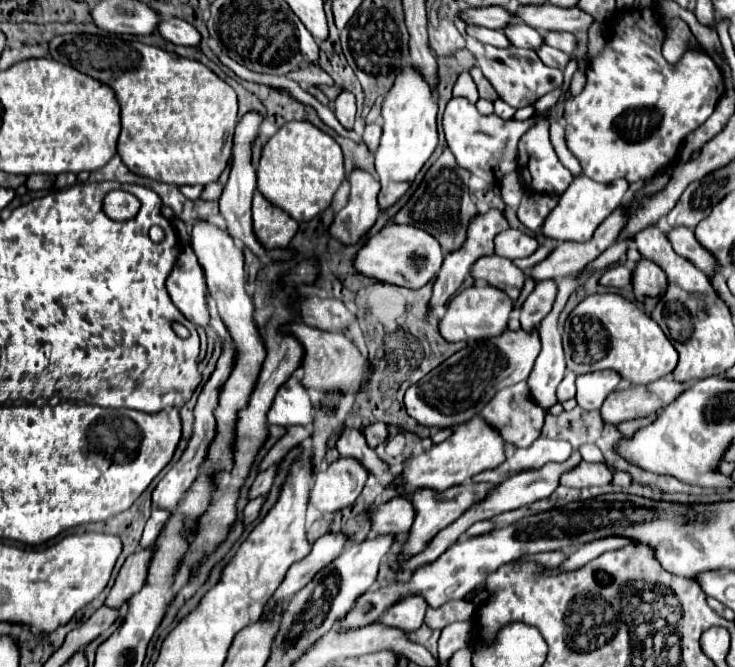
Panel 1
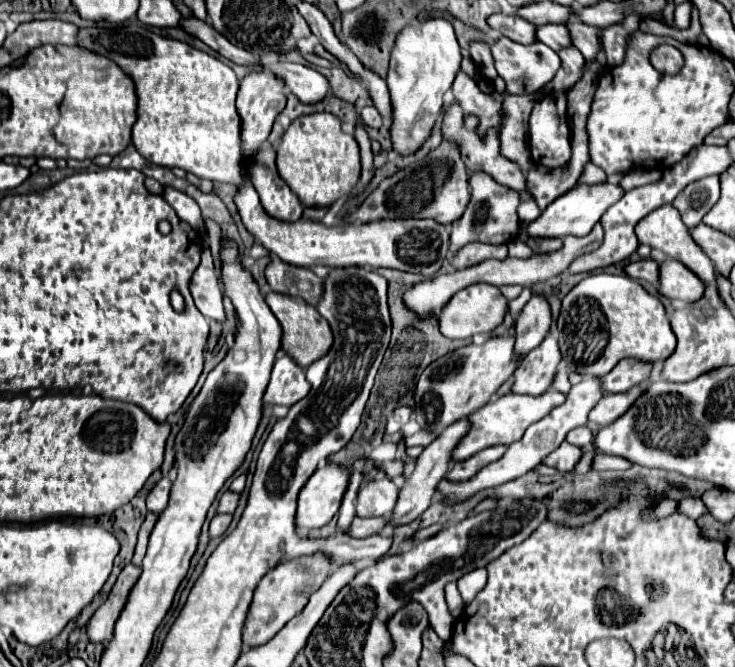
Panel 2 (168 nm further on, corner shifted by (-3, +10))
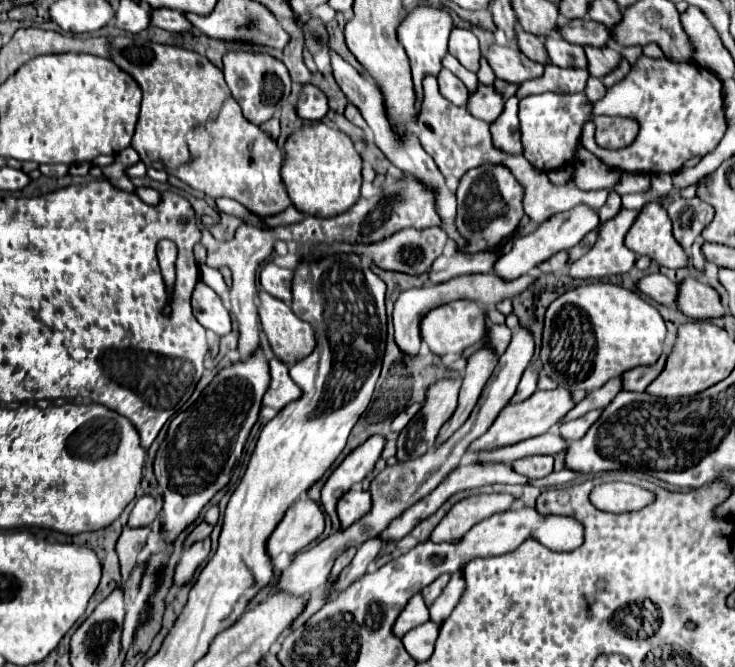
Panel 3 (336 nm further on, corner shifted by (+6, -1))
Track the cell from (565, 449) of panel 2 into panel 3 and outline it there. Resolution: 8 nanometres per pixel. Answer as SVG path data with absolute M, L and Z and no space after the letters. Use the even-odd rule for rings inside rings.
M526 456L526 458L520 458L520 460L512 462L514 470L518 474L528 476L528 478L548 476L552 472L552 464L554 464L552 456Z

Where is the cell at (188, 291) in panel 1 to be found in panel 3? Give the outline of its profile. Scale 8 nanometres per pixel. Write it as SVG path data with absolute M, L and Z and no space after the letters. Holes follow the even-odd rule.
M202 280L196 284L192 292L192 312L206 330L212 330L218 336L226 336L232 330L230 314L222 306L220 296Z

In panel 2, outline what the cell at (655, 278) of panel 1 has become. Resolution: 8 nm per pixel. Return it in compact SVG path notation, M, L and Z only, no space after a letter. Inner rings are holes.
M667 259L661 263L661 273L659 273L659 291L661 295L669 297L671 301L683 301L683 303L695 303L703 297L705 285L701 279L687 269L681 261Z

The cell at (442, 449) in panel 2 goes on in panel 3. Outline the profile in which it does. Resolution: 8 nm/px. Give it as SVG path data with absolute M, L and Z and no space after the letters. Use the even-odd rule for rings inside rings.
M478 350L468 358L464 382L460 388L458 408L452 414L452 418L444 424L444 428L440 428L440 436L436 438L436 446L444 444L444 440L448 440L448 436L452 436L468 420L472 408L476 406L476 400L480 396L482 386L486 384L488 376L494 370L494 364L496 364L496 356L490 350Z

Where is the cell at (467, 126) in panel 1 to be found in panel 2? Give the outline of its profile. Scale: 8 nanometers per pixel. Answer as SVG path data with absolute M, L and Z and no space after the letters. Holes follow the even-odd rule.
M459 71L455 81L453 81L451 91L453 91L453 97L459 101L465 115L473 113L481 119L479 129L477 129L479 133L485 133L487 127L499 129L499 125L501 125L501 103L497 103L489 95L485 95L477 87L475 79L471 79L467 73Z

